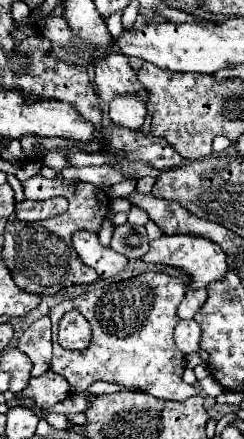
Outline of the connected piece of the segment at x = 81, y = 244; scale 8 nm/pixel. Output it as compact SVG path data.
M88 231L76 233L72 237L72 247L76 249L76 253L80 253L80 261L84 261L84 265L92 267L104 279L120 273L128 261L124 255L118 255L116 251L104 247L98 241L96 233L88 233Z

